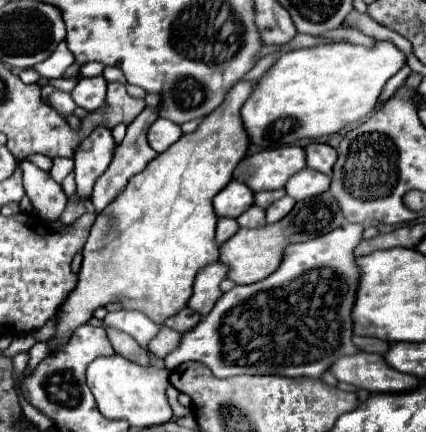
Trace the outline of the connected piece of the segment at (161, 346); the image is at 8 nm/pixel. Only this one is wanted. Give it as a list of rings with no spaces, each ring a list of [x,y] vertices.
[[[163,326],[159,334],[149,342],[149,352],[153,352],[159,358],[165,358],[169,352],[173,352],[179,346],[179,334],[171,328]]]

